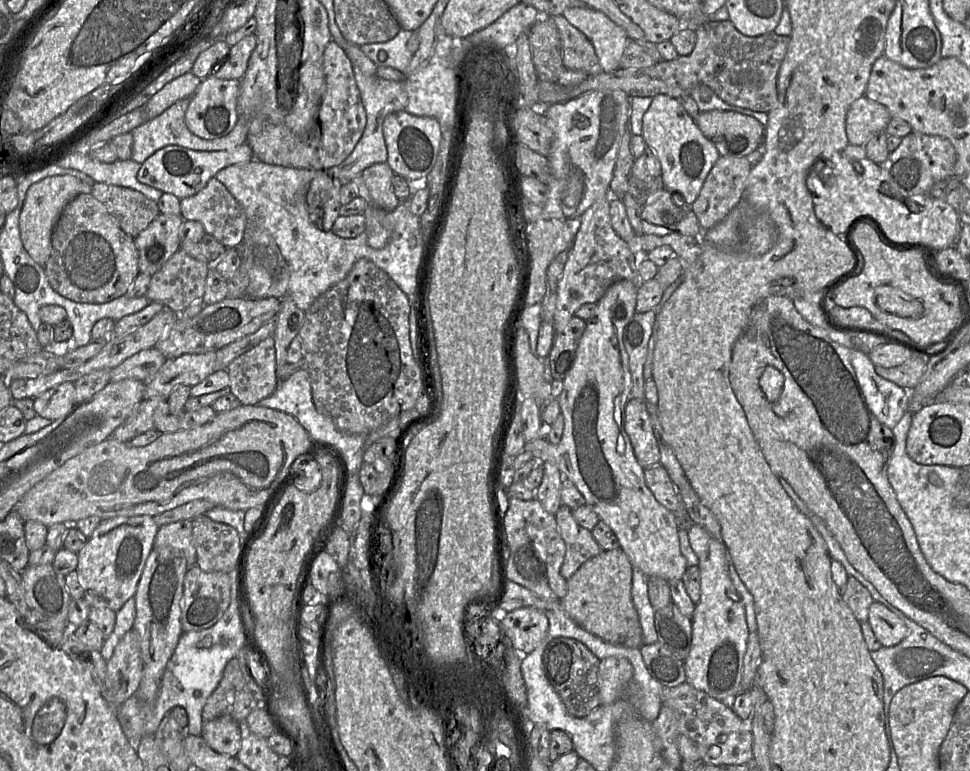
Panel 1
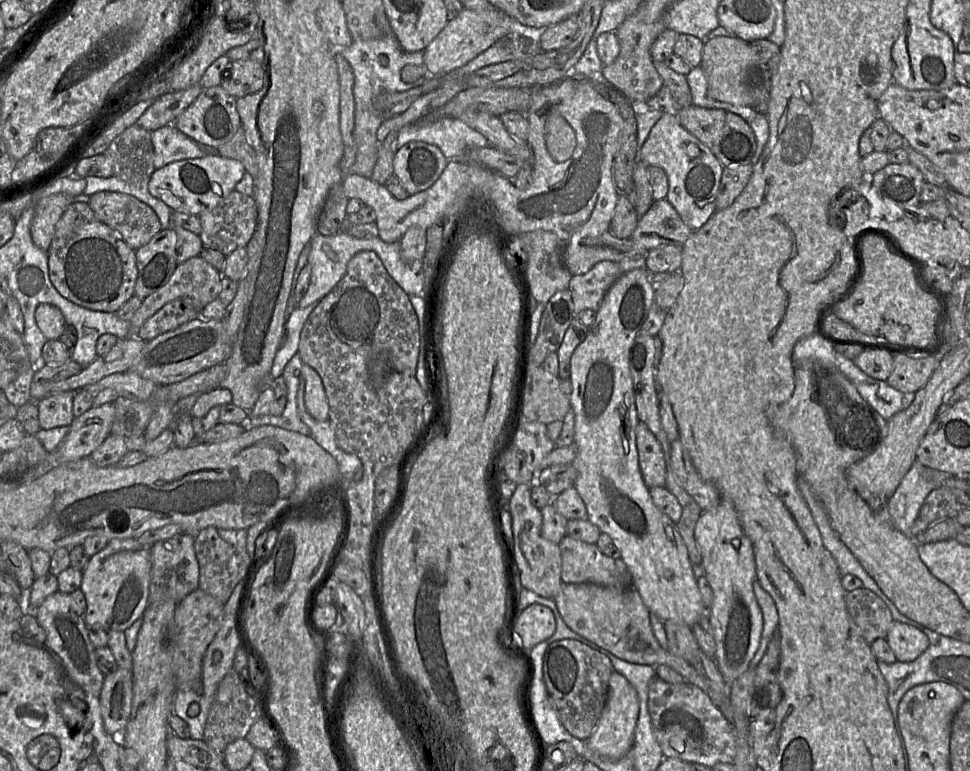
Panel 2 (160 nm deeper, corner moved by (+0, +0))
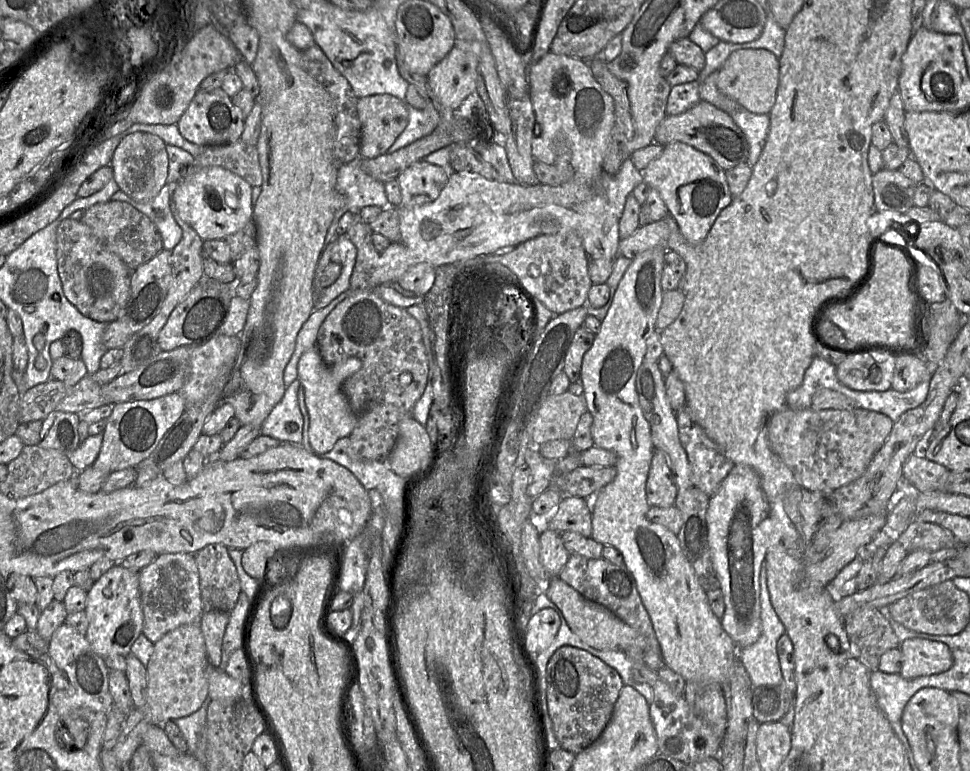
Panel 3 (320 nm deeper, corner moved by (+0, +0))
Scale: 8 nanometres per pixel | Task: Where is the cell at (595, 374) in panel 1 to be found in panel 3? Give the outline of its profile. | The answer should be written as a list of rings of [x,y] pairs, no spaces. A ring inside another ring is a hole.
[[[654,247],[633,259],[616,289],[592,347],[583,357],[580,381],[584,389],[583,396],[587,410],[593,417],[591,434],[594,446],[611,451],[617,456],[616,477],[592,499],[591,537],[603,546],[612,546],[622,553],[624,564],[634,576],[639,595],[650,616],[665,665],[681,675],[685,682],[723,686],[737,661],[738,647],[711,610],[706,592],[699,584],[691,563],[683,553],[678,537],[665,526],[653,523],[647,518],[650,506],[647,501],[646,483],[655,447],[651,440],[650,425],[639,404],[636,376],[645,358],[647,339],[657,330],[656,320],[664,292],[661,277],[665,253],[665,248]]]

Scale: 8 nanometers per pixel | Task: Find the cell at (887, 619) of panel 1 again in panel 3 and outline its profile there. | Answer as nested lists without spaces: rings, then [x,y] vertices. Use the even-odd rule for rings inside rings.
[[[910,638],[900,643],[902,654],[901,676],[914,679],[947,671],[953,664],[949,647],[937,641]]]

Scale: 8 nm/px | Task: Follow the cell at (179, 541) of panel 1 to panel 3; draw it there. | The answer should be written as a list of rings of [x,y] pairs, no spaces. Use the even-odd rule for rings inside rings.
[[[167,553],[157,555],[154,561],[139,572],[139,589],[144,614],[144,635],[153,643],[166,633],[187,624],[200,624],[204,613],[200,591],[199,571],[194,554]]]

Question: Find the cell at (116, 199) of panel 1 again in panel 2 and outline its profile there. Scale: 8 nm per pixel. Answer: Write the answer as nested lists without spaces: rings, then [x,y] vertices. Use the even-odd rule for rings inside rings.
[[[101,191],[90,196],[89,205],[97,219],[115,230],[132,249],[146,245],[161,229],[156,212],[136,197],[111,191]]]

